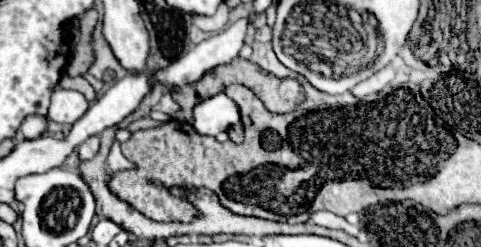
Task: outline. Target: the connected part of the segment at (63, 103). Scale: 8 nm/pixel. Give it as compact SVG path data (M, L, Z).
M57 89L51 95L51 107L47 117L63 125L73 125L77 119L85 115L87 109L89 109L89 101L79 91Z

